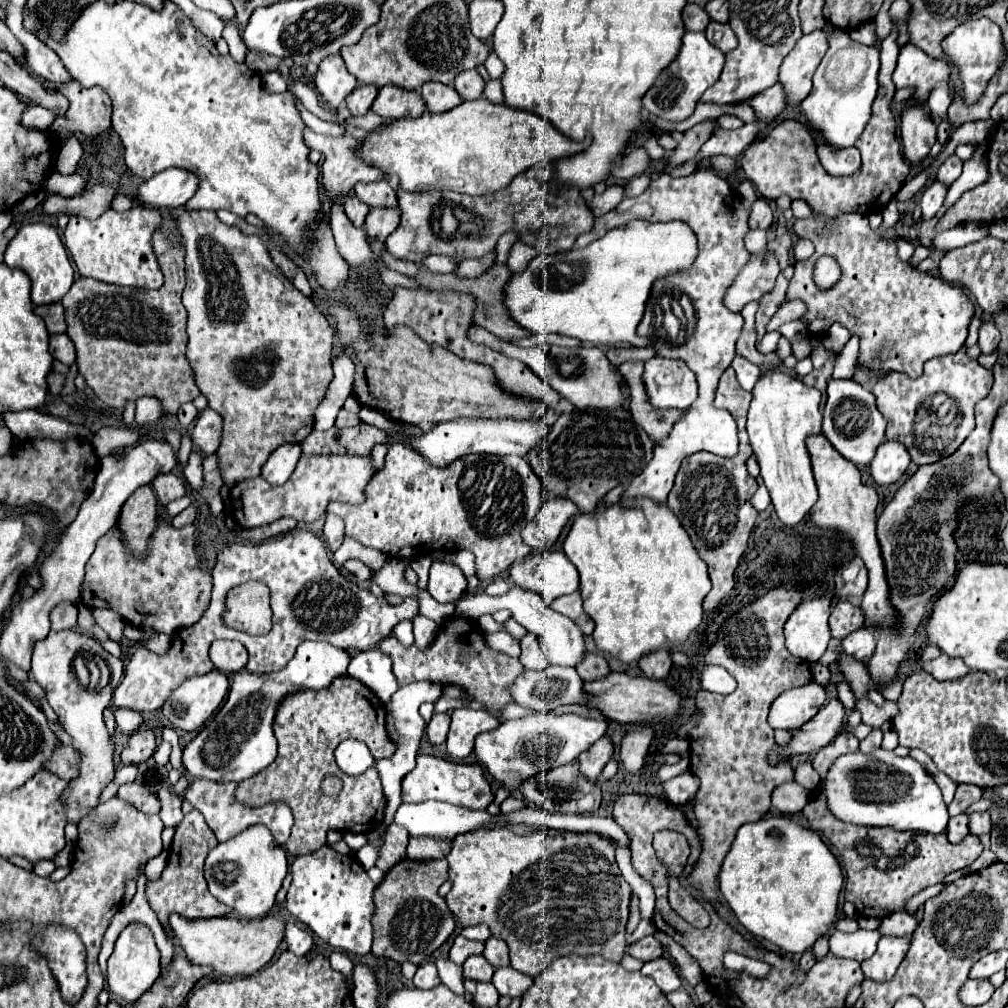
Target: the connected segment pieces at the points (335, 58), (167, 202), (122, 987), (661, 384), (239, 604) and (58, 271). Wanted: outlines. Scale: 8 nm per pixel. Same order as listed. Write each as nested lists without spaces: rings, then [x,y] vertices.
[[[328,55],[318,65],[314,85],[318,93],[330,103],[330,107],[336,109],[338,103],[342,103],[354,91],[354,87],[358,87],[358,81],[354,75],[348,73],[340,55]]]
[[[164,169],[152,179],[140,185],[138,197],[142,203],[154,207],[180,207],[194,197],[198,189],[198,177],[186,169]]]
[[[142,923],[128,925],[116,939],[114,953],[108,959],[108,975],[106,975],[108,989],[116,999],[124,1003],[134,1003],[142,993],[146,993],[152,987],[152,983],[158,977],[160,977],[160,951],[154,943],[152,931]]]
[[[658,355],[644,365],[644,385],[656,409],[688,409],[698,393],[696,377],[684,361]]]
[[[246,581],[230,589],[222,621],[232,629],[246,631],[250,635],[268,633],[272,627],[268,585],[264,581]]]
[[[30,223],[24,225],[16,237],[10,241],[6,255],[4,255],[4,263],[8,267],[18,267],[22,271],[28,273],[31,284],[31,301],[34,305],[50,305],[50,303],[58,303],[62,299],[62,295],[66,295],[72,287],[72,277],[74,277],[74,269],[70,265],[70,259],[66,255],[66,249],[60,241],[58,231],[52,225],[46,223]]]

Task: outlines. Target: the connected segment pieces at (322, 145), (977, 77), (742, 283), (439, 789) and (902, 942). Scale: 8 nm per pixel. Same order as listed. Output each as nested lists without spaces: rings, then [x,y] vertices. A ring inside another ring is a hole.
[[[306,127],[306,129],[304,129],[304,141],[306,141],[308,147],[312,147],[312,149],[316,149],[316,151],[320,151],[320,153],[324,155],[324,165],[322,165],[324,177],[322,177],[322,183],[324,183],[324,187],[326,187],[326,191],[328,191],[330,201],[346,197],[358,181],[378,181],[378,179],[384,177],[382,169],[378,169],[378,167],[374,167],[374,165],[366,165],[366,163],[362,161],[362,157],[356,155],[356,149],[362,147],[362,141],[358,141],[358,139],[354,139],[354,137],[350,137],[350,135],[326,137],[326,135],[314,133],[314,131],[310,131],[310,129]]]
[[[982,17],[976,21],[966,21],[958,25],[944,41],[942,41],[944,53],[958,65],[960,69],[960,81],[964,87],[964,97],[968,103],[978,101],[978,97],[984,93],[988,79],[998,71],[998,67],[1004,61],[1004,45],[1002,45],[1002,31],[996,23]]]
[[[766,251],[762,257],[752,255],[750,261],[734,279],[734,285],[730,285],[730,291],[726,291],[724,305],[732,313],[740,313],[746,303],[760,299],[764,293],[768,293],[774,287],[778,273],[780,269],[774,253]]]
[[[418,755],[416,769],[410,771],[402,781],[402,801],[404,803],[422,803],[428,799],[444,801],[452,805],[462,805],[468,809],[486,809],[494,801],[492,787],[484,777],[484,771],[478,763],[464,765],[464,763],[450,763],[430,755]]]
[[[882,937],[878,941],[876,953],[870,959],[862,961],[864,977],[874,981],[892,979],[904,955],[908,953],[908,947],[910,947],[910,937]]]

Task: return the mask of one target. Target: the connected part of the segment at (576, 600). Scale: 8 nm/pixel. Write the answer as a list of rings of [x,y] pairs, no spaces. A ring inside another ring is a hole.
[[[574,591],[574,593],[570,593],[570,595],[564,595],[564,597],[558,597],[558,599],[552,603],[552,607],[554,607],[558,613],[570,617],[570,619],[582,629],[582,635],[590,635],[590,633],[594,631],[594,621],[592,621],[592,619],[586,615],[586,611],[582,609],[582,597],[580,597],[578,591]]]

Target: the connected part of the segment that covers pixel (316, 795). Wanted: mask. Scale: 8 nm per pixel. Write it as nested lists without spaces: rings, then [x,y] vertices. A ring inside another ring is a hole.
[[[338,677],[332,683],[332,687],[326,691],[298,691],[294,695],[288,695],[282,701],[282,705],[278,707],[278,713],[274,719],[274,733],[278,737],[278,757],[274,759],[272,765],[268,765],[258,775],[240,781],[240,785],[236,789],[236,799],[248,807],[260,807],[270,801],[284,801],[292,807],[294,827],[292,827],[292,835],[286,843],[288,853],[306,855],[306,853],[320,849],[322,845],[326,845],[328,831],[368,833],[382,825],[386,799],[382,793],[382,783],[380,783],[378,771],[374,767],[370,767],[366,773],[352,777],[352,775],[346,775],[344,771],[340,771],[340,767],[336,765],[336,759],[334,759],[334,751],[340,745],[340,741],[344,741],[344,739],[364,739],[364,743],[368,745],[374,759],[384,759],[384,757],[394,755],[396,745],[392,743],[392,739],[388,737],[388,731],[386,731],[384,703],[376,697],[376,693],[372,689],[362,685],[358,679]],[[328,775],[336,775],[338,779],[342,779],[342,791],[338,795],[328,797],[322,793],[320,783]]]

